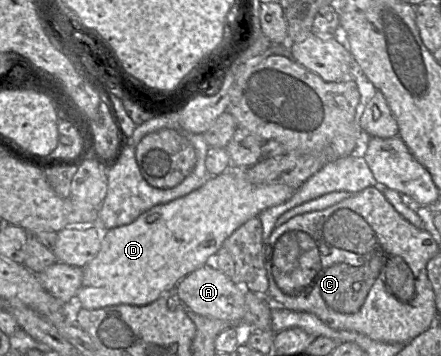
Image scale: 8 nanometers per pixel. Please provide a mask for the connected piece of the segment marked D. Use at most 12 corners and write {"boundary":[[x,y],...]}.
{"boundary":[[211,176],[102,230],[75,304],[144,306],[297,189]]}

